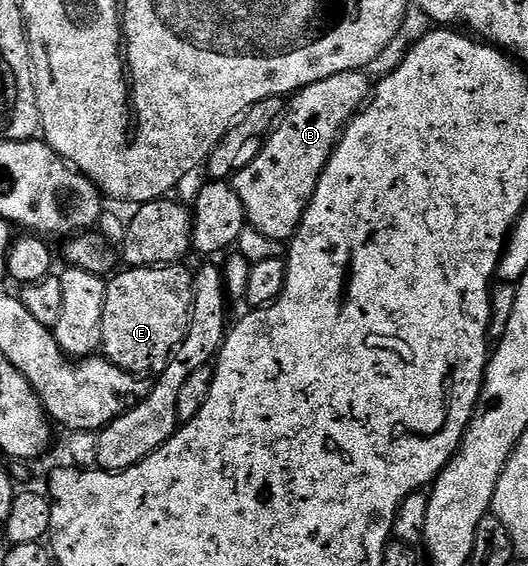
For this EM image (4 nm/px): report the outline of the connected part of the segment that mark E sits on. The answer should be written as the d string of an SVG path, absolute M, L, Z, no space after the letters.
M177 263L150 265L146 269L128 267L125 273L117 272L107 282L100 349L110 363L137 375L159 375L165 369L184 341L192 314L193 270L186 266Z

